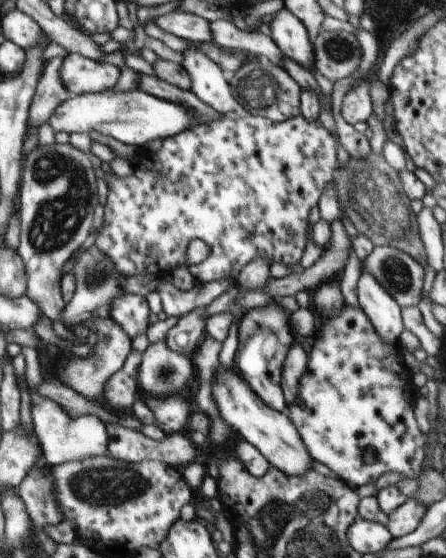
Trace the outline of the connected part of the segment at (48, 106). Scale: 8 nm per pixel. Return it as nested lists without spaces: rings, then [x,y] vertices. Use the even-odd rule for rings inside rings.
[[[56,57],[47,61],[44,66],[43,75],[40,76],[40,82],[30,106],[28,118],[30,132],[47,123],[56,108],[72,96],[60,79],[63,62],[64,59]]]

